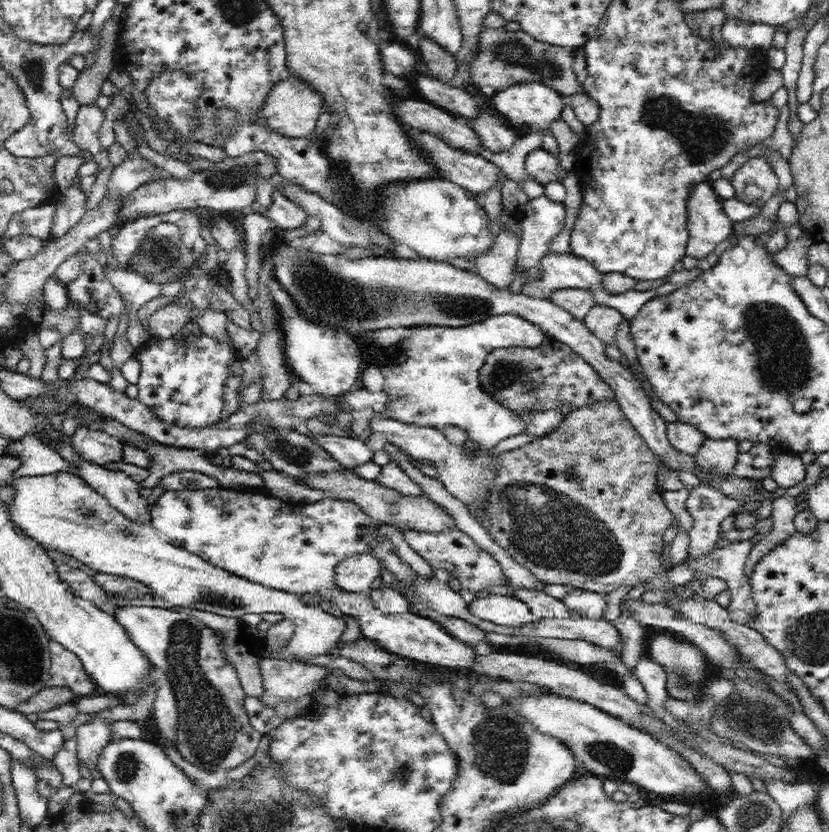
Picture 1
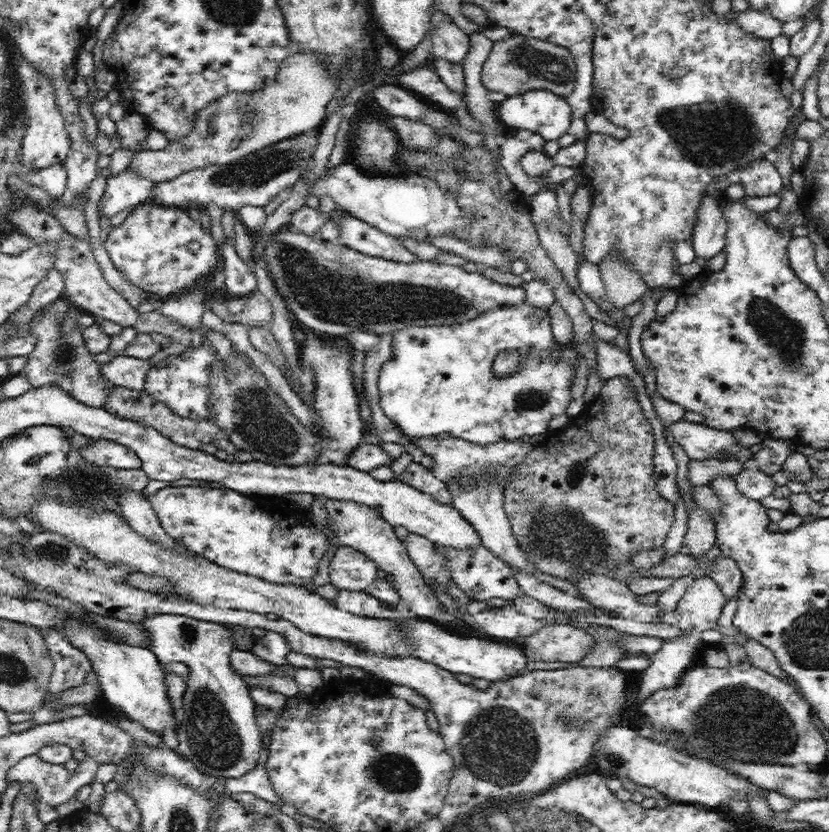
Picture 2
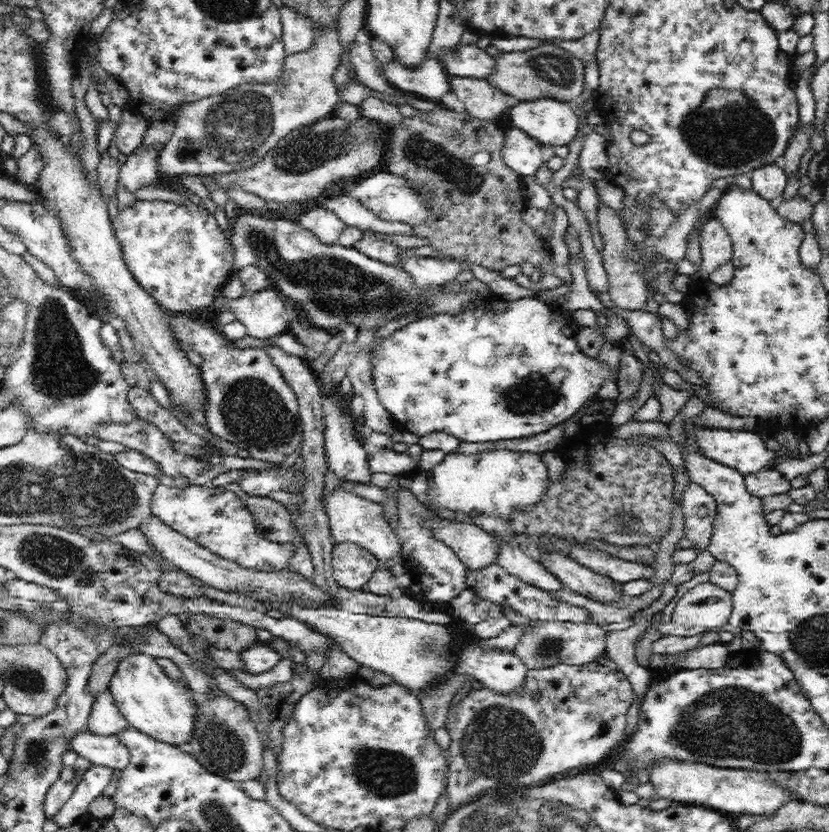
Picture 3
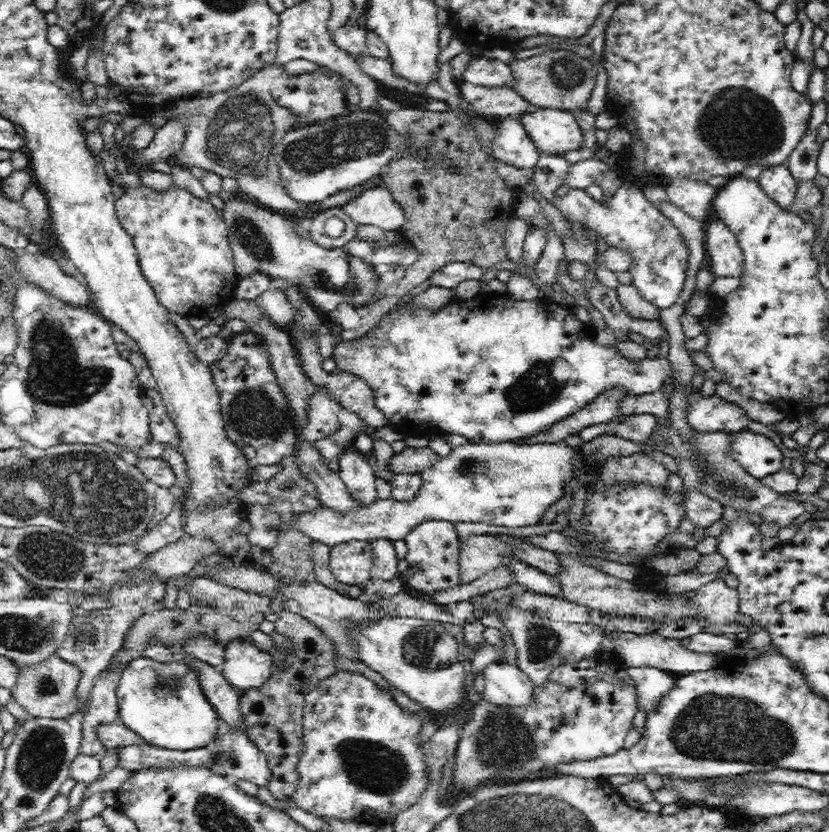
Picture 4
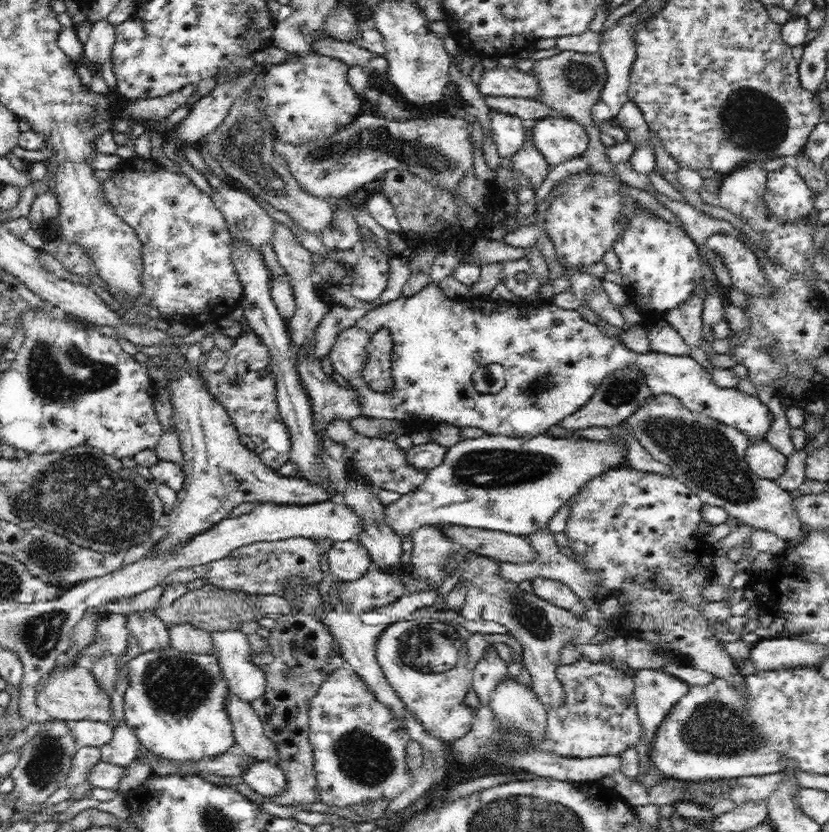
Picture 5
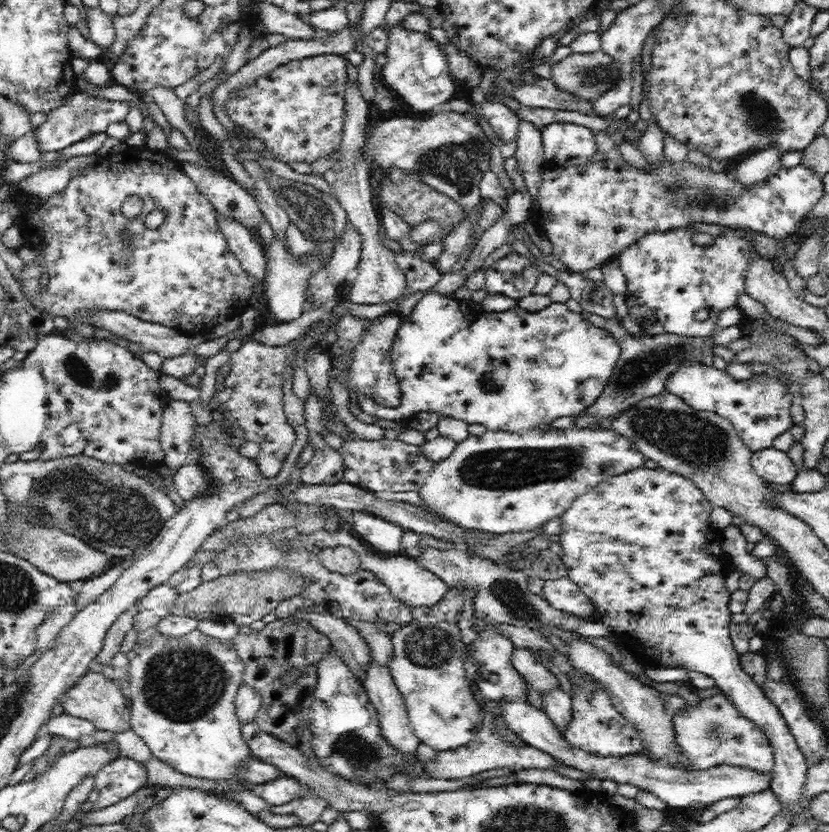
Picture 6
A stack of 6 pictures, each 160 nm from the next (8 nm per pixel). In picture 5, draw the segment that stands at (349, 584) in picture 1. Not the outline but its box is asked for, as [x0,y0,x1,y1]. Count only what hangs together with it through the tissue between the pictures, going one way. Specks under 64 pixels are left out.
[328,539,372,582]

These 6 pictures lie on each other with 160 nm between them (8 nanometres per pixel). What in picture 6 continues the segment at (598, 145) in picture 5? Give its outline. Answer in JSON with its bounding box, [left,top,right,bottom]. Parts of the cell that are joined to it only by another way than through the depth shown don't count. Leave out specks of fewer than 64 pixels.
[551,49,625,101]

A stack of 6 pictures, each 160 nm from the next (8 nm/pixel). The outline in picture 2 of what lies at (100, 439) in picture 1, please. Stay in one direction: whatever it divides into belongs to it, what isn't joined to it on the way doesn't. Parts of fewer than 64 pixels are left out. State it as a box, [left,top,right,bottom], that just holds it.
[82,441,142,470]

